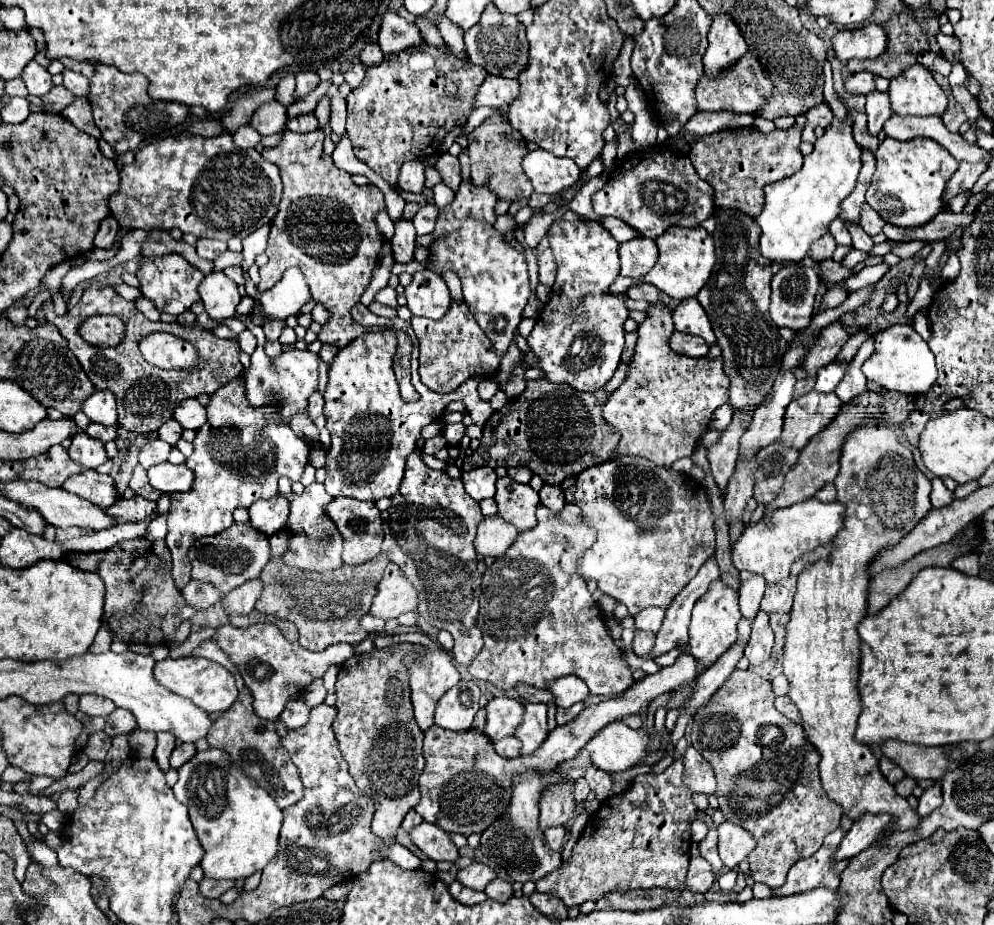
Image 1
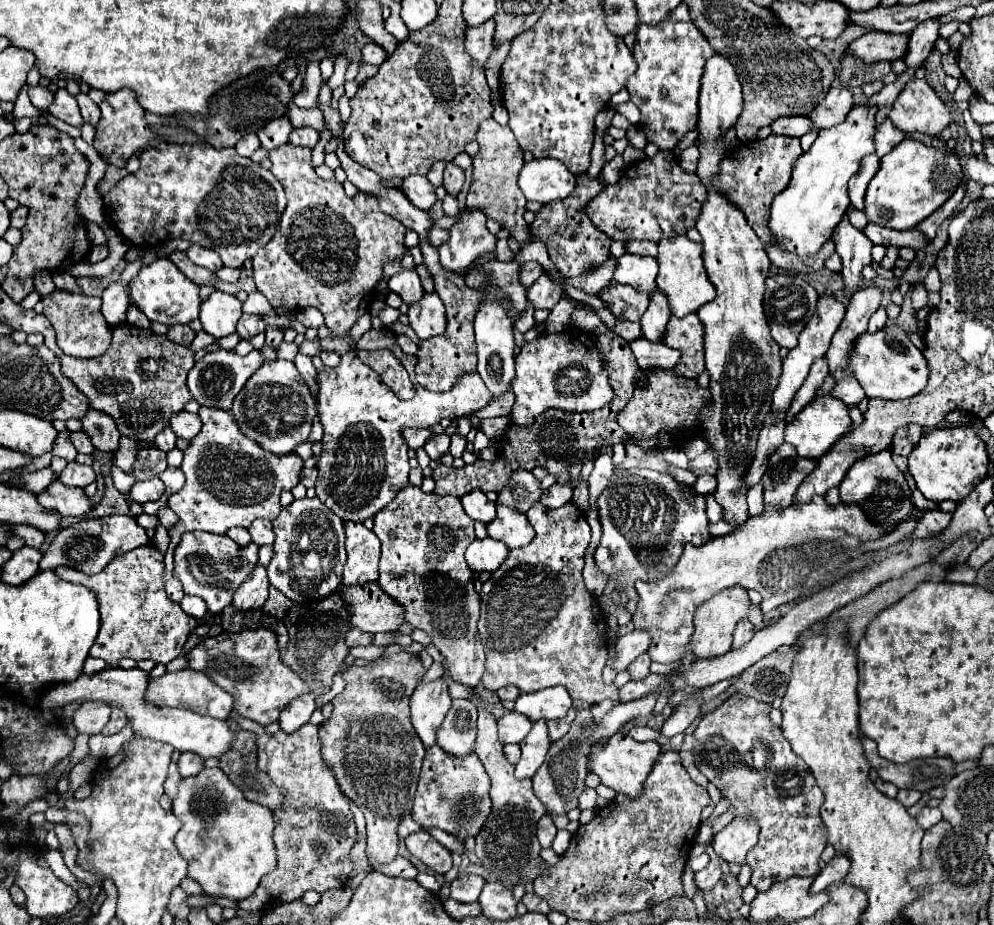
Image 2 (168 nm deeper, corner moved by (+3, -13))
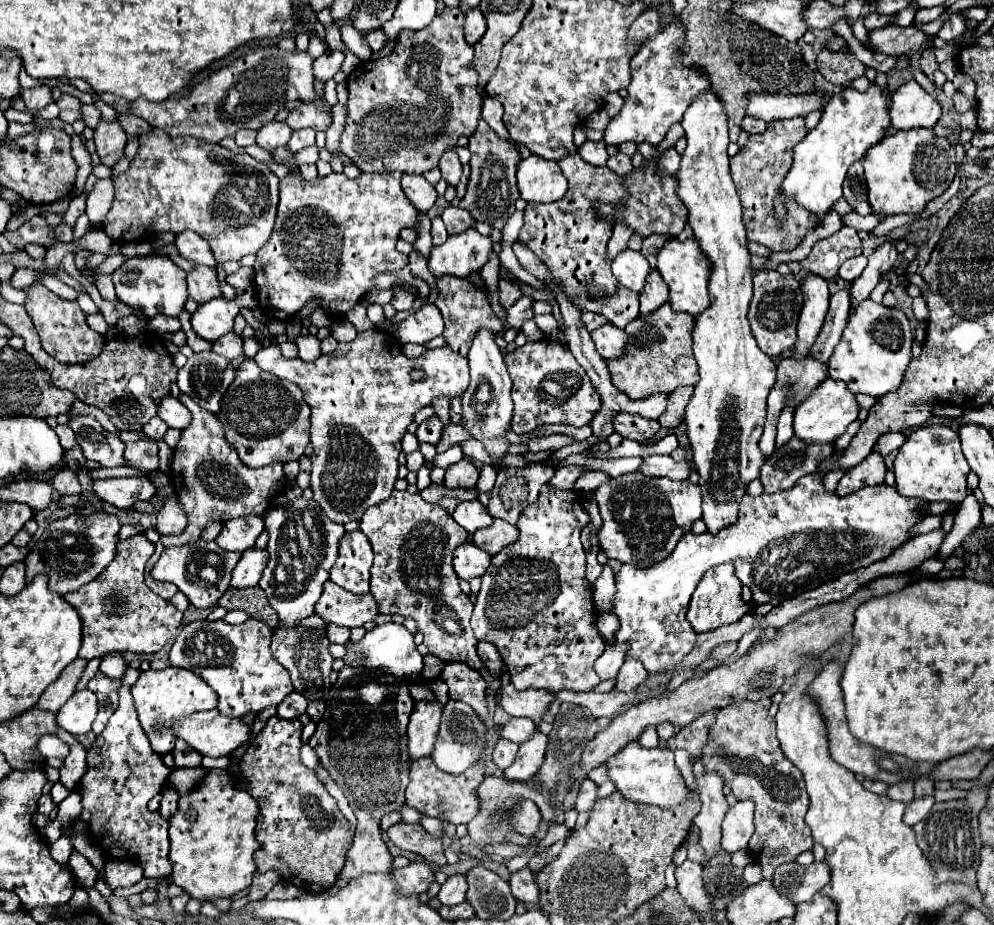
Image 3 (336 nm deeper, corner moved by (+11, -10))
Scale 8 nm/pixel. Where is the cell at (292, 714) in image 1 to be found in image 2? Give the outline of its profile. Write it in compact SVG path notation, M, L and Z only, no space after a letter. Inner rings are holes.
M305 694L301 698L295 698L293 702L289 702L289 706L285 706L285 710L281 710L281 730L285 732L295 732L297 728L301 728L303 724L309 722L311 714L315 710L315 696L313 694Z

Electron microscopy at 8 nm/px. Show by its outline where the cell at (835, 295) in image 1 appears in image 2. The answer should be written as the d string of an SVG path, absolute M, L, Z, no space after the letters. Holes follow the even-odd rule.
M819 296L817 300L817 310L815 314L809 318L809 322L805 324L805 330L801 332L799 336L799 344L789 350L787 358L783 360L783 376L779 380L779 386L777 390L773 392L773 406L771 406L771 416L775 418L785 418L791 402L793 402L793 396L797 392L797 388L805 382L807 374L809 374L809 368L811 364L817 360L817 358L823 358L825 356L825 350L829 348L829 342L833 338L833 334L837 332L837 326L841 324L843 320L843 314L845 314L845 306L841 302L837 302L833 296Z

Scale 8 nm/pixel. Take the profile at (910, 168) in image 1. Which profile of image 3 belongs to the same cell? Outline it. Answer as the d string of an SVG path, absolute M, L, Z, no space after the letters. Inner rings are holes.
M909 129L885 135L871 151L867 151L865 161L865 181L867 197L873 213L877 215L919 215L925 205L939 197L955 177L955 149L953 145L937 137L931 129Z

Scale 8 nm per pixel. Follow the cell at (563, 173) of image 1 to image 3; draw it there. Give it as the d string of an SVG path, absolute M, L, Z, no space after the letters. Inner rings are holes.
M529 155L517 165L517 187L525 201L551 203L565 195L567 179L557 161Z

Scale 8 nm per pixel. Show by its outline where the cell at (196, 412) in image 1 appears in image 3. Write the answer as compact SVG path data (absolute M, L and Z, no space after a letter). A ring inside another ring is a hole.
M167 395L167 397L159 403L157 415L159 415L171 429L179 429L179 431L187 429L189 423L191 423L191 413L187 411L187 407L185 407L179 399L175 399L175 397L171 397L171 395Z

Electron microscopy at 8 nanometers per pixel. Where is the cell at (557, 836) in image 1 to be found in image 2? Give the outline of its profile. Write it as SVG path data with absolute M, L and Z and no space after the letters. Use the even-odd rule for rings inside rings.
M545 814L545 816L539 820L539 824L537 824L537 838L539 838L541 846L543 846L543 848L549 848L551 842L553 842L553 838L555 838L555 834L557 834L557 828L555 828L551 816Z

